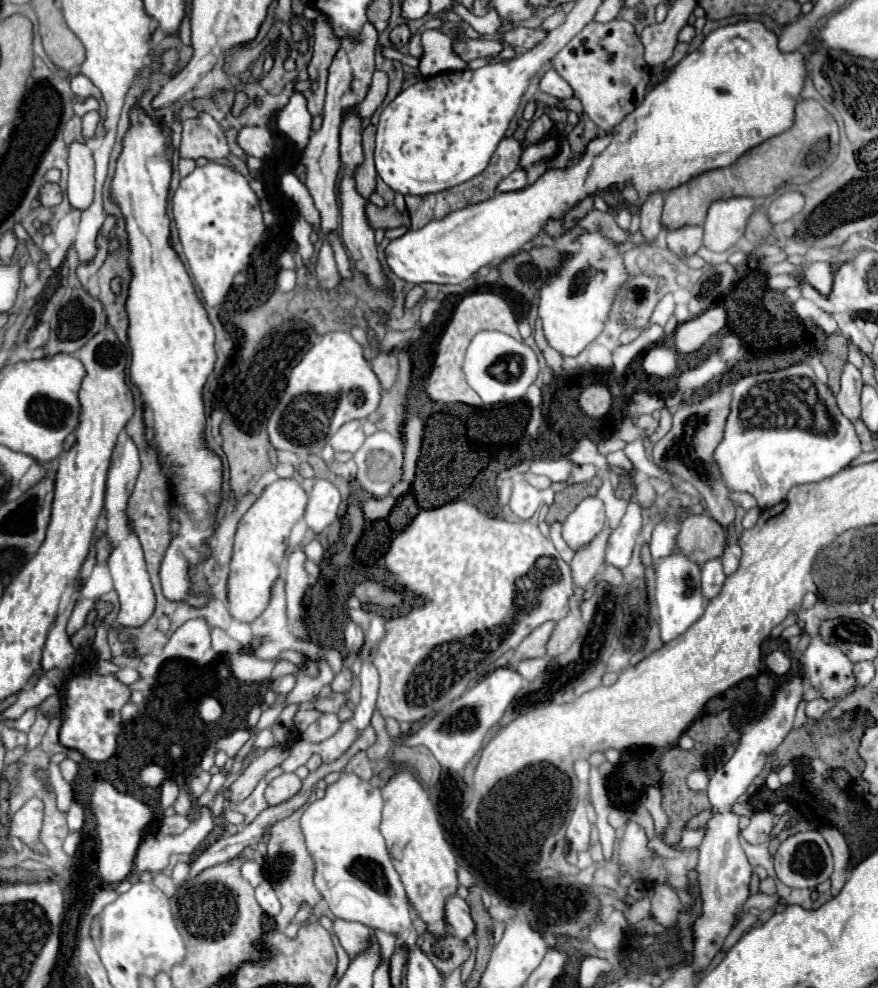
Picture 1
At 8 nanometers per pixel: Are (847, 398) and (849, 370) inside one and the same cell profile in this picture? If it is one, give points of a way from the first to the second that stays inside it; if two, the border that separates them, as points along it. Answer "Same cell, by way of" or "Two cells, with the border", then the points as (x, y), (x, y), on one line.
Same cell, by way of (848, 384)

